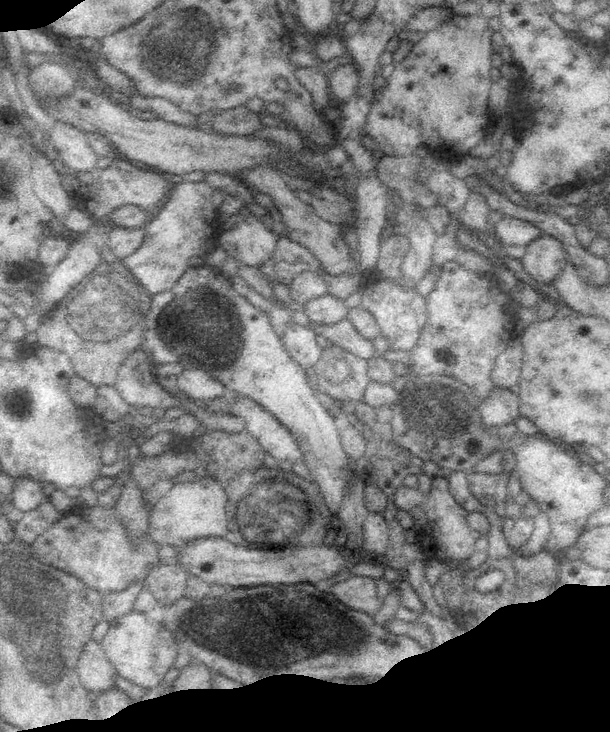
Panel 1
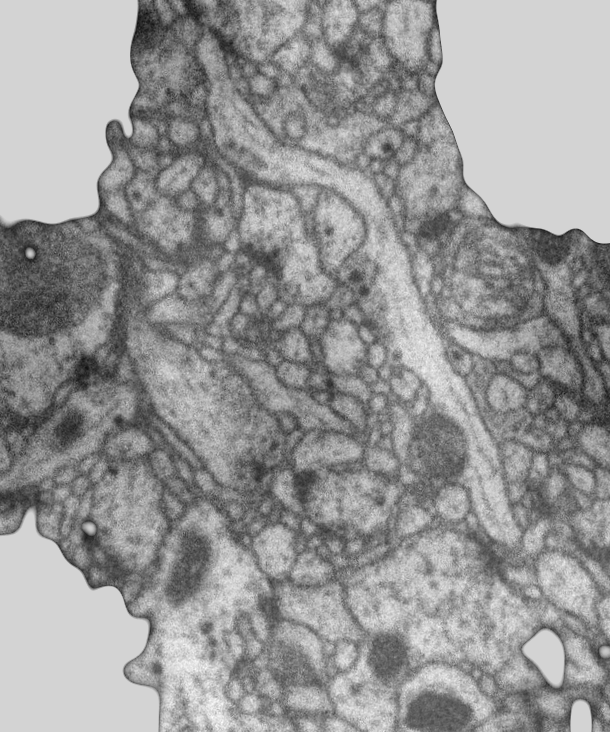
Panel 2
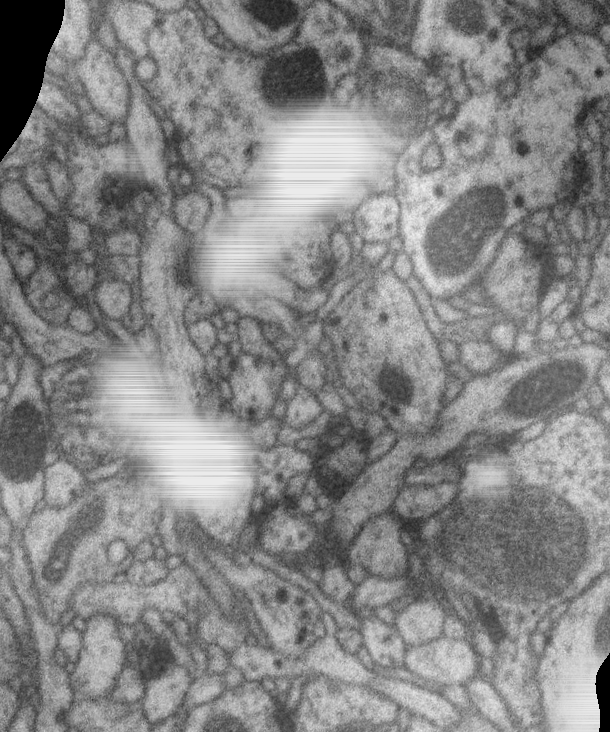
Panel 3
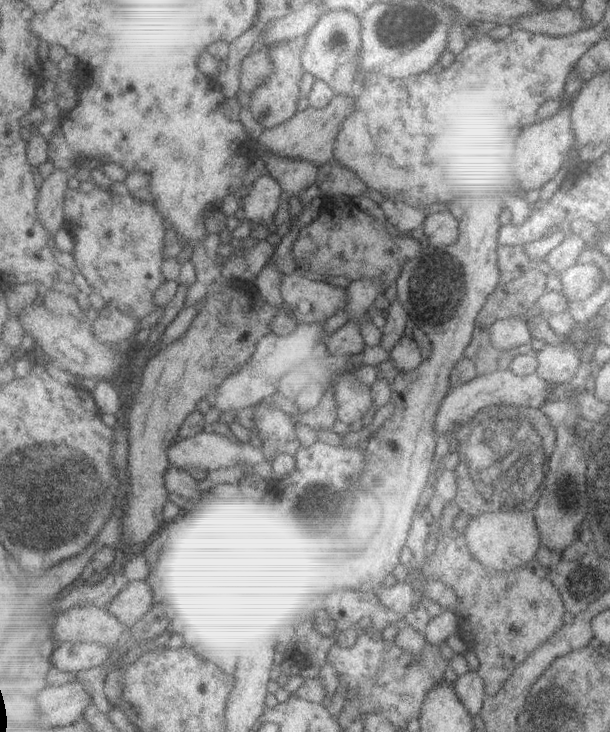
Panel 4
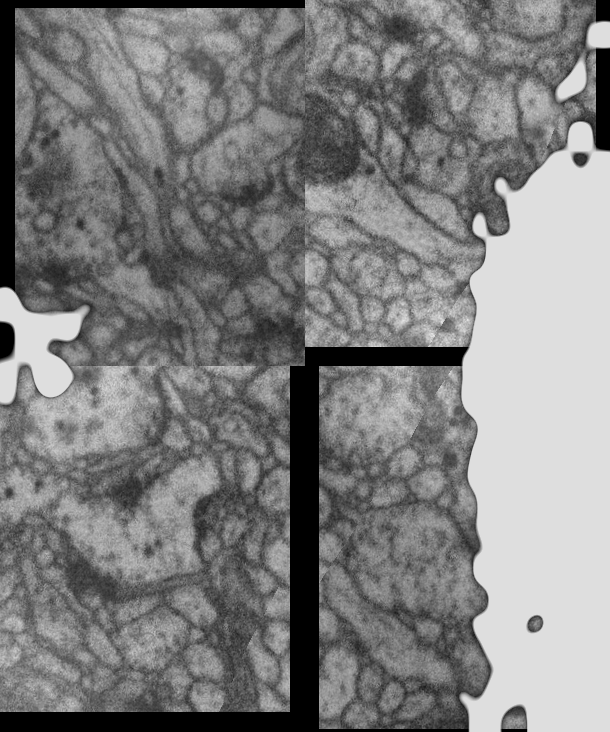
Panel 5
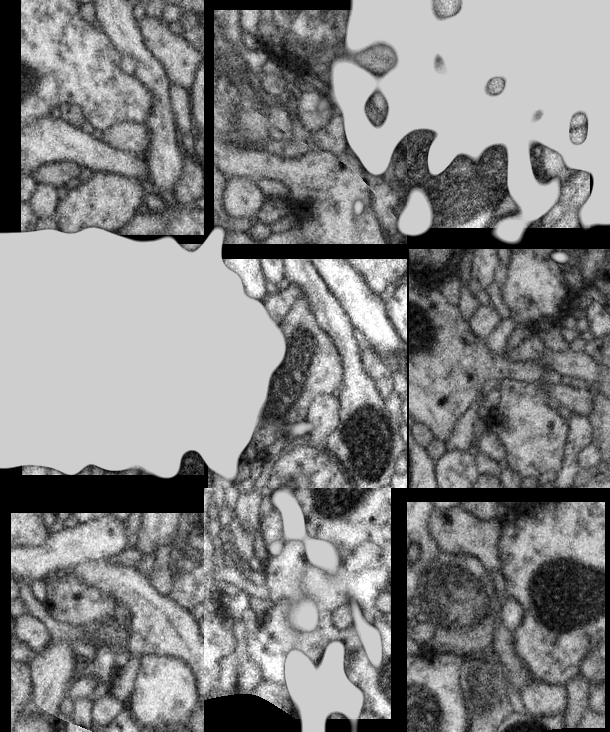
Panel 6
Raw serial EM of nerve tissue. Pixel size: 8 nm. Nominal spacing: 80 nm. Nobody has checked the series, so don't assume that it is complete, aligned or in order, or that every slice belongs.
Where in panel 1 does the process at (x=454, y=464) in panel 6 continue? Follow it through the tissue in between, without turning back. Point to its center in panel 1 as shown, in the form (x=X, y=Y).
(x=509, y=230)

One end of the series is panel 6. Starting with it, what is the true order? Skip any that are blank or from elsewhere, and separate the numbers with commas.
6, 3, 2, 4, 1, 5

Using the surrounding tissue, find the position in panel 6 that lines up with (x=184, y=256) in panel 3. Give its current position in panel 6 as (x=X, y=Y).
(x=236, y=155)

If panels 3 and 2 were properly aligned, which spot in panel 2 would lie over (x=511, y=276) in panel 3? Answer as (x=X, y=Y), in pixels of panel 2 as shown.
(x=130, y=529)

